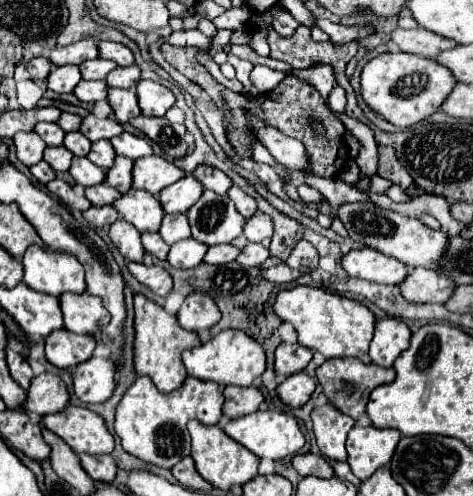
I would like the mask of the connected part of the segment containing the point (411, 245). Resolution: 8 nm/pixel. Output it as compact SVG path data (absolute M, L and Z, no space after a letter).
M321 200L321 202L311 202L307 204L309 208L317 210L319 214L327 214L331 216L333 220L339 218L343 222L343 226L347 228L349 232L349 238L363 244L363 246L369 246L369 248L375 248L387 256L393 256L397 260L401 260L403 264L409 264L409 266L423 266L423 268L437 268L439 266L439 260L445 252L445 244L447 244L447 234L441 232L441 230L431 230L427 228L421 220L417 218L409 218L409 216L403 216L403 214L397 214L397 212L389 212L389 210L383 210L375 204L365 204L365 202L355 202L355 204L343 204L341 208L331 208L331 204L327 200Z

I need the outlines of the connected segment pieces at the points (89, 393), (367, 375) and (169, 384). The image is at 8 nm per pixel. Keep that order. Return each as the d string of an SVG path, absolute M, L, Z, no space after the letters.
M89 358L73 372L73 390L85 404L107 402L115 392L115 364L105 358Z
M333 358L333 360L325 360L317 368L317 380L323 386L323 394L329 398L329 402L337 410L357 420L365 412L365 404L369 400L371 390L381 384L391 384L395 380L395 370L381 368L377 364L363 364L359 358Z
M135 296L135 342L133 342L133 362L137 376L149 376L159 392L173 392L177 390L185 378L185 366L181 362L181 352L193 346L199 346L199 336L195 332L187 332L179 326L177 318L167 314L161 306L147 300L145 296Z

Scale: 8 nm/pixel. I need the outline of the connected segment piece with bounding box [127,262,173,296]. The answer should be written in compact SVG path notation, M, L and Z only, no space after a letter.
M127 262L127 270L149 290L153 290L157 296L167 296L173 288L173 280L167 270L159 266L145 266L137 262Z

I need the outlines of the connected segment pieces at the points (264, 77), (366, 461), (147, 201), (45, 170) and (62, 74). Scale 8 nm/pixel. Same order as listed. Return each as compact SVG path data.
M255 66L251 70L251 84L261 94L267 94L283 80L283 76L285 76L285 72L277 72L277 70L271 70L271 68L265 68L265 66Z
M355 426L347 436L347 464L359 480L367 480L377 468L385 466L399 442L397 430L379 430L375 426Z
M129 190L113 202L121 220L133 224L139 232L157 232L165 216L159 200L145 190Z
M41 160L39 164L35 164L35 166L31 166L29 170L31 170L33 178L35 178L37 182L41 182L41 184L47 184L49 180L53 180L53 178L55 178L53 168L51 168L47 162L43 162L43 160Z
M59 66L51 70L47 78L47 88L57 94L65 94L65 92L73 92L79 80L81 80L79 66Z

